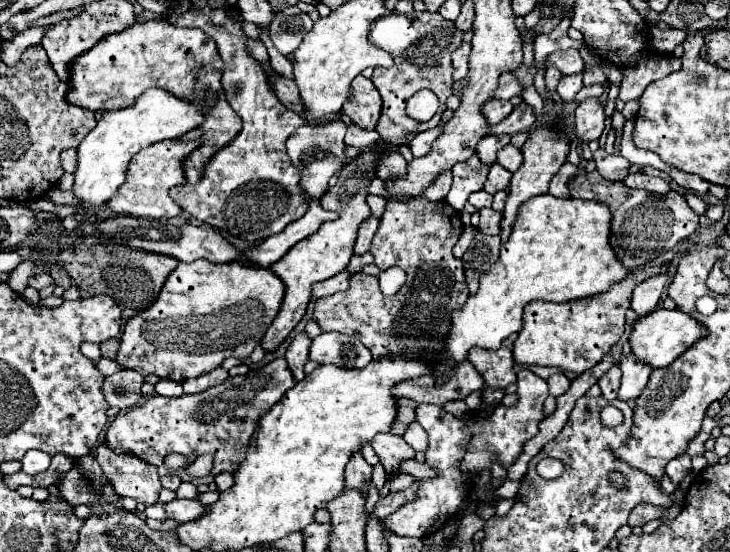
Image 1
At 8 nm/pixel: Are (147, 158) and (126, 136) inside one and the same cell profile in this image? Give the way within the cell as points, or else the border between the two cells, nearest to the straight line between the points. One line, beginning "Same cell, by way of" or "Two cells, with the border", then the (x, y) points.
Two cells, with the border (107, 204), (124, 184), (128, 165), (136, 153), (158, 141), (180, 138)

